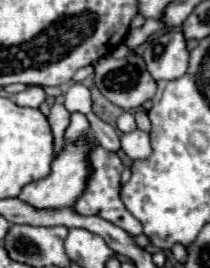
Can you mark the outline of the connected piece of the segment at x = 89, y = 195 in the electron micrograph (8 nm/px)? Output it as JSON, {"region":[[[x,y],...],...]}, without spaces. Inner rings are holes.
{"region":[[[96,145],[94,151],[92,151],[92,155],[90,155],[90,165],[92,165],[92,169],[94,169],[94,171],[92,171],[92,177],[90,177],[90,181],[88,181],[88,185],[86,185],[86,191],[84,191],[82,197],[76,201],[74,209],[76,209],[78,213],[82,213],[82,215],[98,215],[98,217],[102,217],[102,219],[106,219],[106,221],[122,227],[122,229],[128,231],[130,235],[140,235],[140,233],[142,233],[140,221],[124,207],[124,203],[122,203],[122,199],[120,199],[120,173],[122,173],[124,165],[122,165],[122,161],[118,159],[118,155],[102,149],[100,145]]]}

